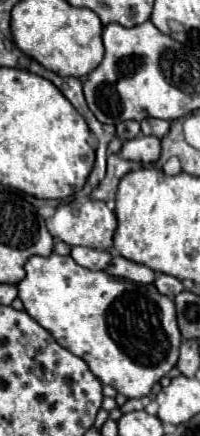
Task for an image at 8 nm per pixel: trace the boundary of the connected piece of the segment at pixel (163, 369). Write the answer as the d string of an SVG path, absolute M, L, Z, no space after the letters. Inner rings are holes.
M51 254L47 258L33 256L25 264L27 276L17 284L19 298L25 304L25 312L37 320L51 336L75 356L83 358L91 372L107 386L115 388L119 394L127 398L143 398L151 392L153 384L157 384L179 358L181 334L175 318L175 304L171 298L157 292L153 284L143 286L129 280L113 278L105 272L93 272L73 262L71 256Z

